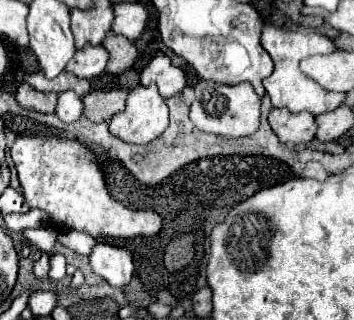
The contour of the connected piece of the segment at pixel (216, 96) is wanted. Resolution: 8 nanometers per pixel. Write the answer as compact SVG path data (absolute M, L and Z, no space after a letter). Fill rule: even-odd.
M201 80L195 86L195 102L191 104L191 122L209 134L225 138L245 138L257 132L261 124L261 98L249 84L221 86L217 82Z

